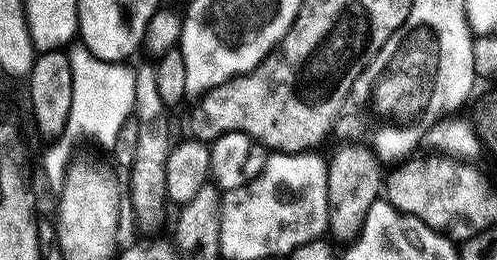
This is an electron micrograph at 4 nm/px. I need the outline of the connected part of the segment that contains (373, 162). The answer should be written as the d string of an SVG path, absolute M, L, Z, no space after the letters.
M345 145L333 158L328 158L329 170L329 227L328 232L333 233L332 240L352 243L361 233L363 223L367 219L367 211L379 199L383 189L382 162L372 148L360 149L357 145Z

